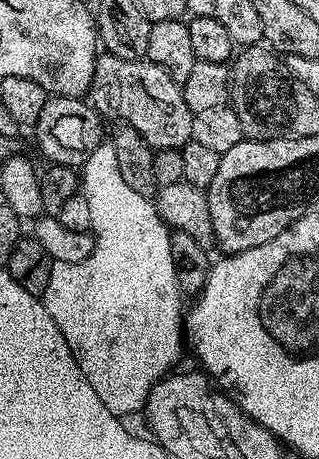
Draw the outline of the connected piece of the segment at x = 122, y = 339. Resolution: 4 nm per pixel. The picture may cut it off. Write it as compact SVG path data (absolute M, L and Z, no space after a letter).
M101 140L99 147L95 147L95 151L91 151L91 155L87 155L84 165L80 166L79 169L79 181L79 191L87 199L87 204L91 210L93 250L82 262L53 261L43 300L45 310L49 312L51 319L55 319L55 323L61 328L61 334L66 343L70 345L75 363L79 363L83 375L87 375L87 383L91 383L95 395L99 395L103 407L107 407L107 411L111 411L117 417L125 417L129 413L140 413L144 410L145 400L151 395L151 391L157 386L157 382L178 368L177 360L181 357L181 341L183 345L181 300L183 300L183 294L175 275L175 263L171 259L171 239L169 238L171 230L166 225L165 220L157 214L156 204L150 198L144 197L143 194L135 191L122 178L122 172L119 171L118 156L115 155L112 140Z

